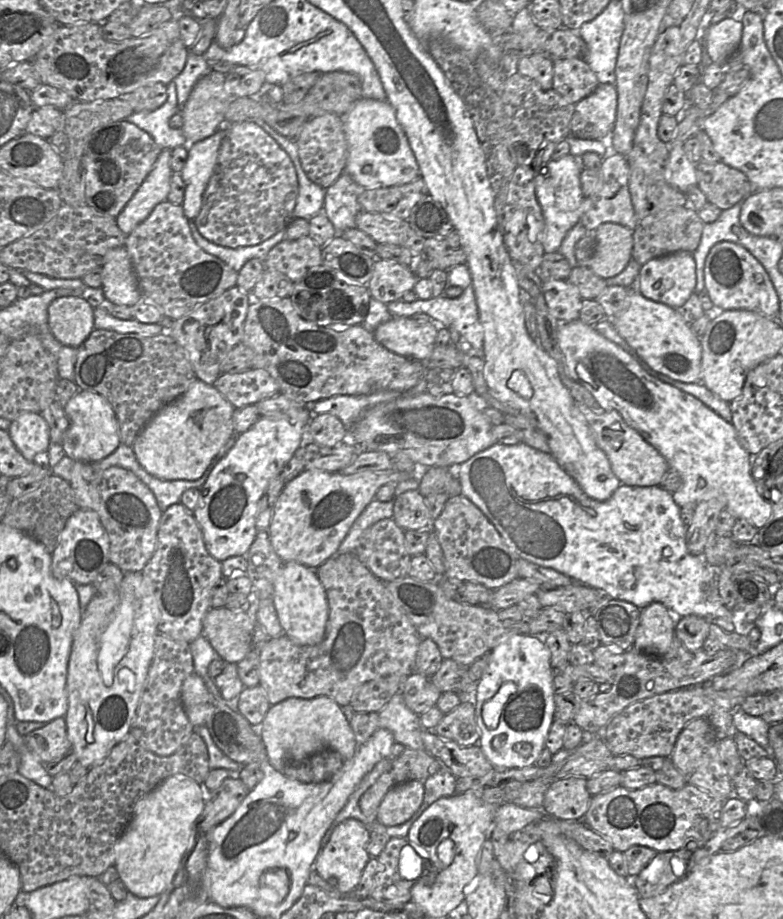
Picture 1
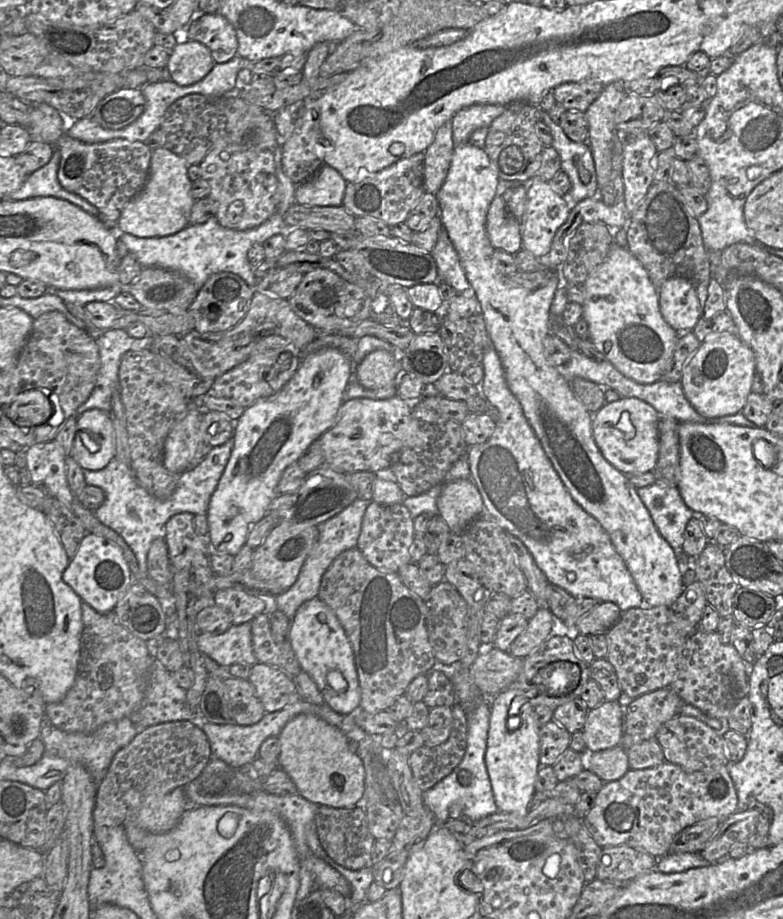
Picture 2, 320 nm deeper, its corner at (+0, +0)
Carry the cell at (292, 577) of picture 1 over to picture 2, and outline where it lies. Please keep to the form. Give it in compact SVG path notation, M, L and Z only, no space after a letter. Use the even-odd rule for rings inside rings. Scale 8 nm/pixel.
M318 597L296 611L290 622L289 641L301 669L313 679L331 709L343 715L360 709L361 689L351 643L334 612Z

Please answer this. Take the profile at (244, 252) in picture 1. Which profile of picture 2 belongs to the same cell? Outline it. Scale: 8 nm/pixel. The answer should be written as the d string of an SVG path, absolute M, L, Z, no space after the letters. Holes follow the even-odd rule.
M281 146L274 149L274 162L278 180L276 211L269 219L255 228L243 231L225 228L213 217L204 223L188 225L169 236L144 238L120 232L117 234L117 240L125 244L128 253L132 254L142 267L160 267L180 273L194 284L197 291L210 276L219 272L234 273L254 289L258 280L248 261L250 247L255 243L263 244L274 235L286 235L292 229L285 223L284 215L296 203L297 185L283 171Z

